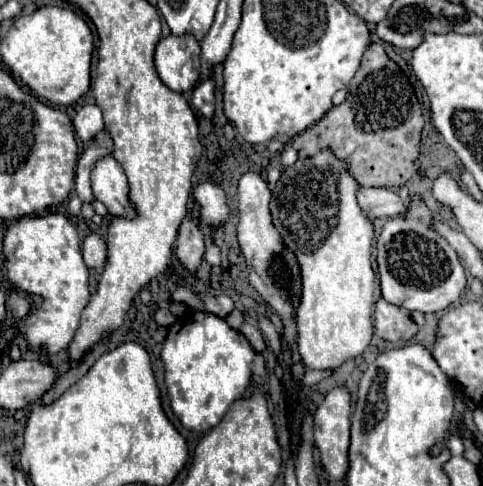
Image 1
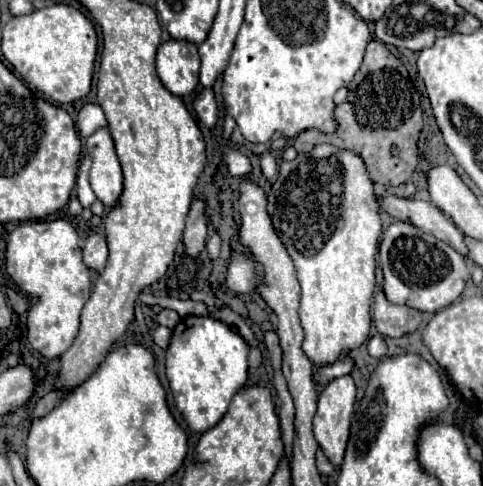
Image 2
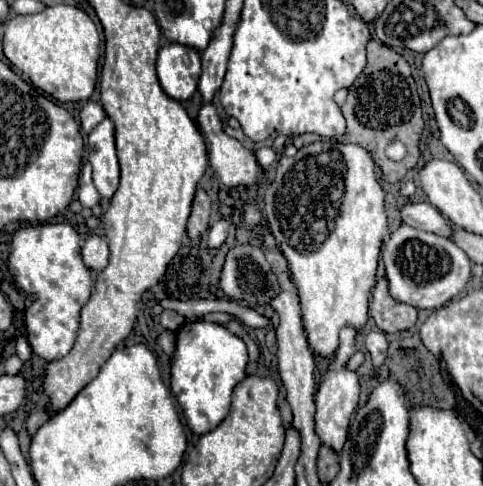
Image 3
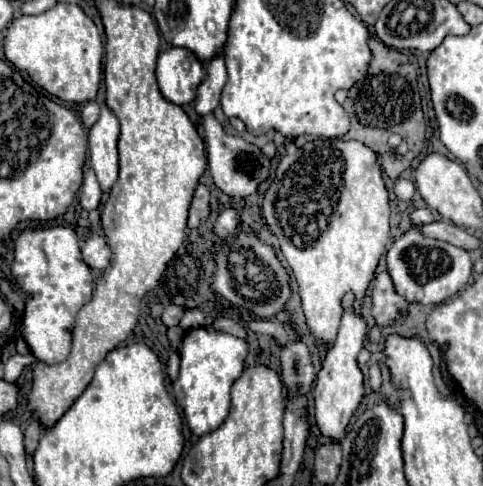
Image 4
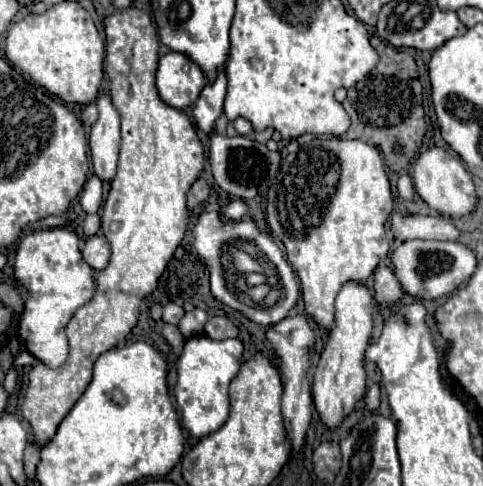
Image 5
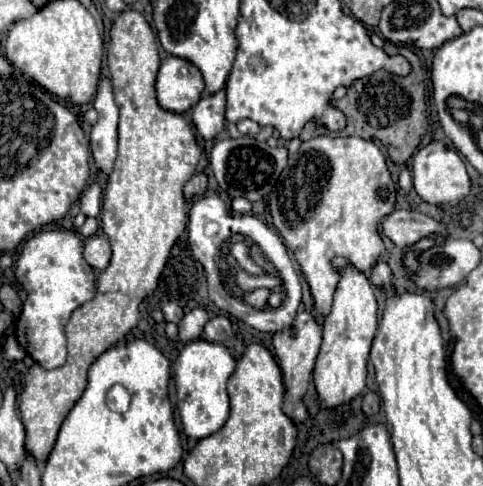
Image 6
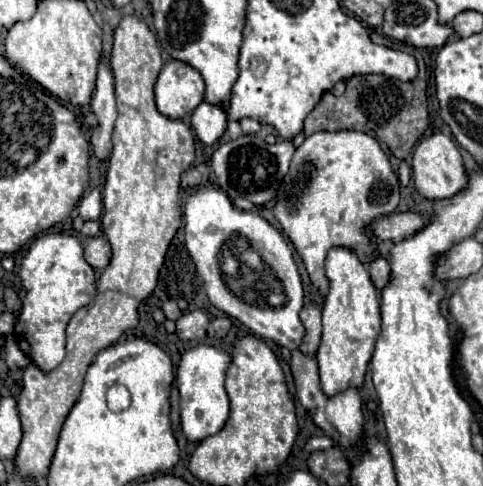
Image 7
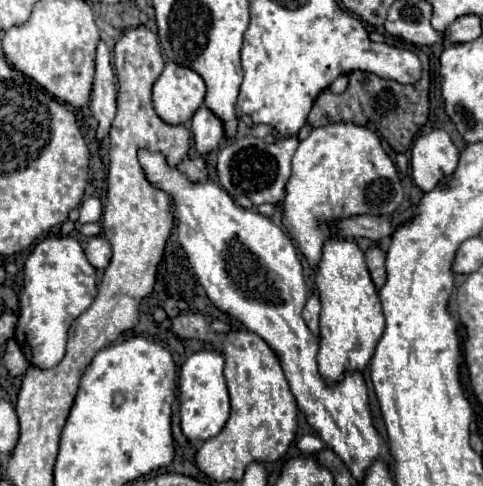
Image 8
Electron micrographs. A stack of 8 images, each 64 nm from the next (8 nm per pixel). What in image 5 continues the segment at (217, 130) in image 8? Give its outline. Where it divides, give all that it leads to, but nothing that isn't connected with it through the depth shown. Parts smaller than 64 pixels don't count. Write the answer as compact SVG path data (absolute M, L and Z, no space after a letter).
M222 72L216 78L216 84L206 84L198 102L194 104L194 120L198 124L198 128L206 134L212 134L216 128L216 120L222 114L222 104L224 104L224 96L226 96L226 74Z

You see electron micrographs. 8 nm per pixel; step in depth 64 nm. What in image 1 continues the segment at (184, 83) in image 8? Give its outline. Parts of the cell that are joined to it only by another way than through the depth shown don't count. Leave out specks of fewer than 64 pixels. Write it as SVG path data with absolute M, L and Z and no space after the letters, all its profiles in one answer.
M166 36L156 46L156 72L174 92L190 92L200 80L200 44L194 36Z

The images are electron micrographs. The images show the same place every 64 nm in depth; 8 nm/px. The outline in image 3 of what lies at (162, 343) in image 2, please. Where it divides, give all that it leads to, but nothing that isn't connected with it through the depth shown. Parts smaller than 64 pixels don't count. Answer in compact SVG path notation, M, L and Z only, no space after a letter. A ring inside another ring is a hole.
M164 331L158 337L158 343L165 354L170 358L173 357L175 351L176 337L171 331ZM172 350L172 352L170 352Z

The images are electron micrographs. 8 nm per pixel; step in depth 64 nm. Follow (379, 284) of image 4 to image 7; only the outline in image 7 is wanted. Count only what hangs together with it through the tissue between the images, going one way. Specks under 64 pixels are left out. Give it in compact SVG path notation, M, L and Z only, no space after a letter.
M376 256L370 264L368 264L368 272L374 284L388 284L390 280L390 268L388 268L388 260L382 256Z

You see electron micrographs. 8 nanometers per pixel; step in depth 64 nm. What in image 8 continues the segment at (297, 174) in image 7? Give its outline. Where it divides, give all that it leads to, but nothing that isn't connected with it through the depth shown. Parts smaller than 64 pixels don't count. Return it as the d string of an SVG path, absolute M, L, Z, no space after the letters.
M326 124L314 128L292 158L292 176L282 202L284 226L312 266L320 260L320 244L330 236L324 224L336 220L336 216L392 214L402 198L398 170L376 132L358 124Z

